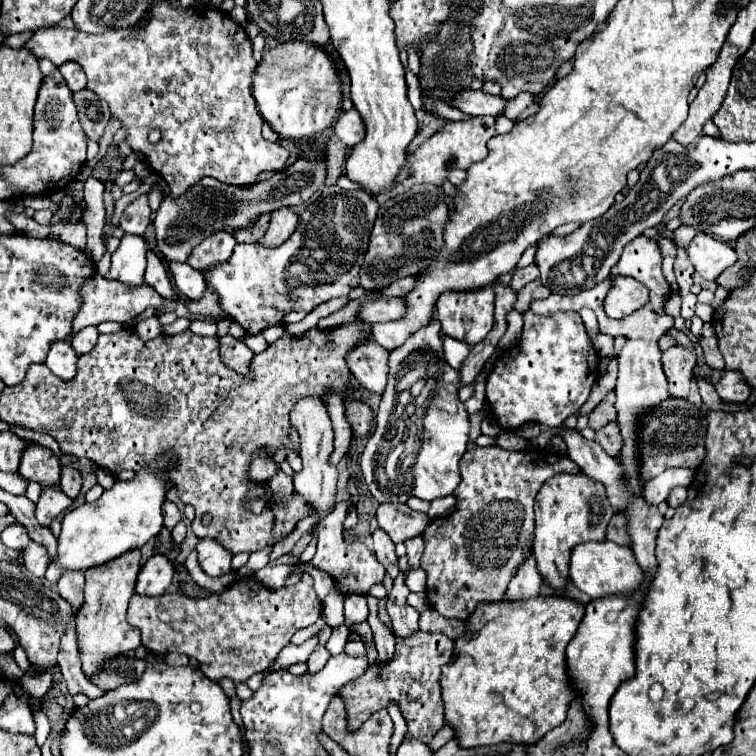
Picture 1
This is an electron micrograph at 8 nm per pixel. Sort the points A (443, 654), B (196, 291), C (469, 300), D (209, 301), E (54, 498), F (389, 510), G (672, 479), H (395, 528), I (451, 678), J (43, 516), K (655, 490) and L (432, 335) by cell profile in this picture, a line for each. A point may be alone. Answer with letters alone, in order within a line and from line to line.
A
B
C
D
E J
F H
G K
I
L

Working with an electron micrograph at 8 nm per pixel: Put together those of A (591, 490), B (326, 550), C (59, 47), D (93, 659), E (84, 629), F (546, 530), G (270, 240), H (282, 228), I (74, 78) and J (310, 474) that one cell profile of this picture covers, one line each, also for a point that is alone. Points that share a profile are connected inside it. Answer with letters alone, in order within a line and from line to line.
A F
B
C
D E
G H
I
J

